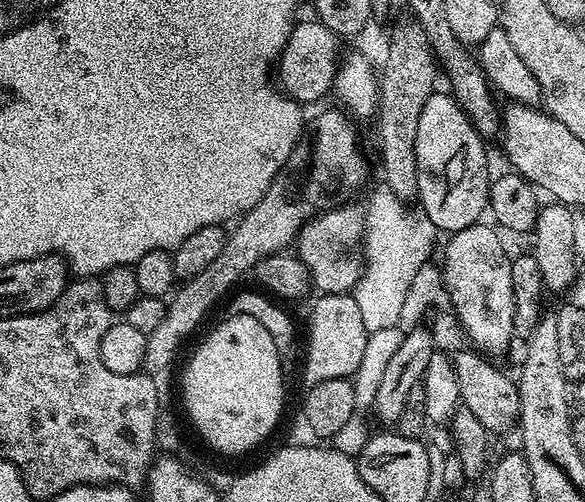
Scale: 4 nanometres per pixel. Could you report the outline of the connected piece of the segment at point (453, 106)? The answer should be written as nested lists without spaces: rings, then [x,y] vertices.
[[[444,94],[429,95],[423,113],[419,113],[419,130],[415,132],[416,198],[421,199],[420,210],[431,217],[438,232],[452,233],[467,229],[486,214],[491,174],[482,132],[473,126],[452,94]]]

